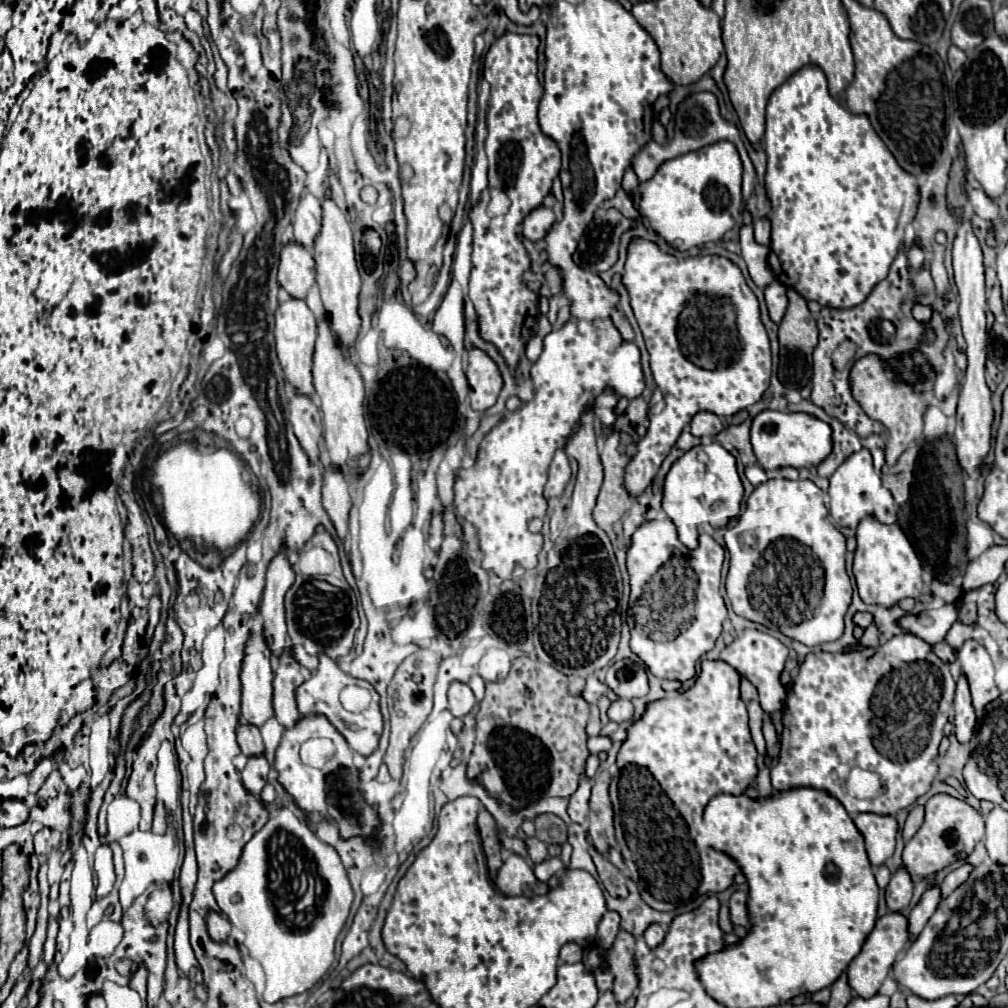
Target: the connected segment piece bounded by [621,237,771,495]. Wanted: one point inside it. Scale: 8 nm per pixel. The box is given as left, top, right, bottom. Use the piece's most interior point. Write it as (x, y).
(709, 351)

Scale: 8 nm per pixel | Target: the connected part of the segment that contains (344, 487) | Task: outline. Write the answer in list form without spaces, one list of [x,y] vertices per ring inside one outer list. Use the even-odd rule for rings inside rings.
[[[325,467],[323,477],[323,507],[329,515],[329,519],[335,525],[335,531],[341,541],[345,541],[345,535],[349,533],[349,511],[351,511],[351,497],[349,497],[349,485],[335,471],[333,467]]]

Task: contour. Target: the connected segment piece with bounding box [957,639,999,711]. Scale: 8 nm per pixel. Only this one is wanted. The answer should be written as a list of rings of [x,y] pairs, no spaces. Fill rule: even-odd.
[[[969,639],[961,647],[957,659],[959,659],[959,665],[961,665],[961,673],[969,681],[973,707],[979,711],[987,703],[995,701],[999,697],[999,689],[997,689],[995,679],[993,679],[995,669],[993,669],[993,663],[991,663],[987,649],[979,641]]]

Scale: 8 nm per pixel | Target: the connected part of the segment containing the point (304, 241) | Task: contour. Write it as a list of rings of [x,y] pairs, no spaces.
[[[313,195],[303,197],[295,211],[295,223],[293,223],[295,243],[299,243],[305,249],[313,249],[315,239],[321,231],[321,219],[323,219],[321,201],[315,199]]]

